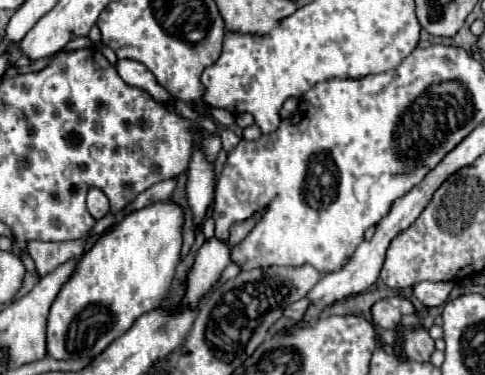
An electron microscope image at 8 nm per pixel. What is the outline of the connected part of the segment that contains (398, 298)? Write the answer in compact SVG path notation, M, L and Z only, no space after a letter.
M394 295L394 297L376 301L370 309L370 317L372 317L374 327L394 331L396 325L400 325L402 317L412 315L414 311L416 311L416 307L406 295Z

